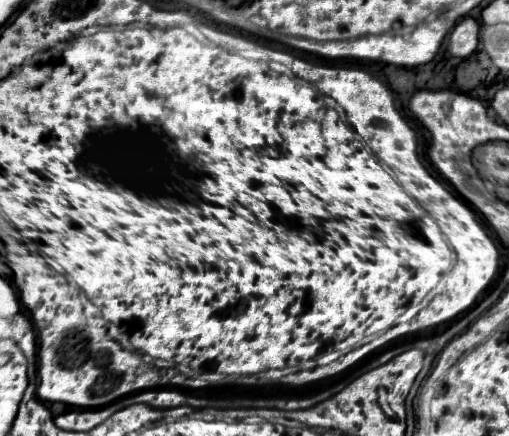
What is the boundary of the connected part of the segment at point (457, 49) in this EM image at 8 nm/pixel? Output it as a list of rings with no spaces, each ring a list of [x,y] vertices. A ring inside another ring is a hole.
[[[462,20],[448,36],[448,52],[458,58],[470,56],[478,46],[480,24],[476,20]]]

